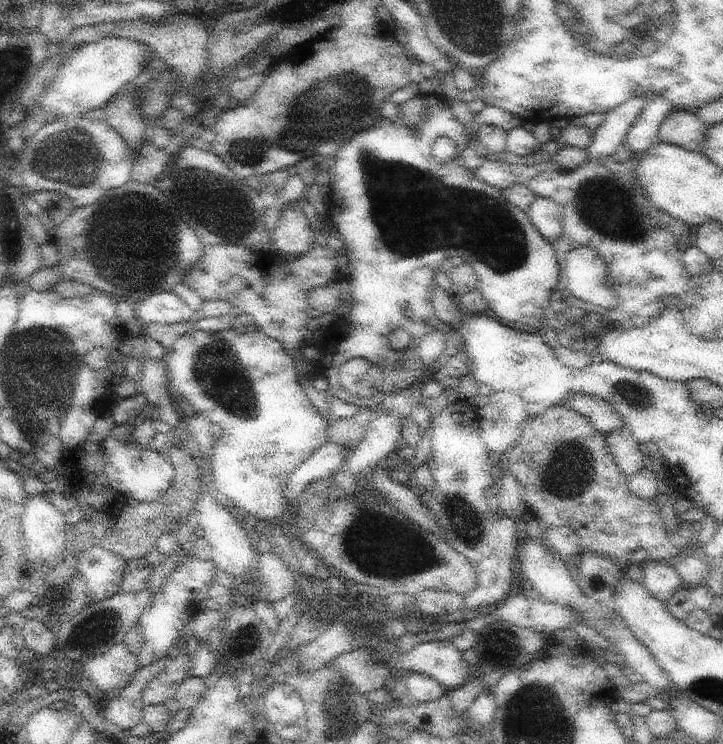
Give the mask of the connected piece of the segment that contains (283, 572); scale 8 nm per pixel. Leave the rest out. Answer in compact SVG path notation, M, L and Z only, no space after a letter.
M274 549L260 554L258 572L257 593L268 603L278 602L292 594L295 578L289 566L286 566L284 561L274 554Z

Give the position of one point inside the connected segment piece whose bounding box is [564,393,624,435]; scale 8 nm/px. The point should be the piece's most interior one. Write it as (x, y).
(604, 417)

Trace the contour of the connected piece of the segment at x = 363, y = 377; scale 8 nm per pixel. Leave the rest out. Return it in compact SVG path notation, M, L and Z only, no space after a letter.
M354 357L340 367L340 382L342 388L350 394L377 392L380 395L383 390L383 372L377 364Z

